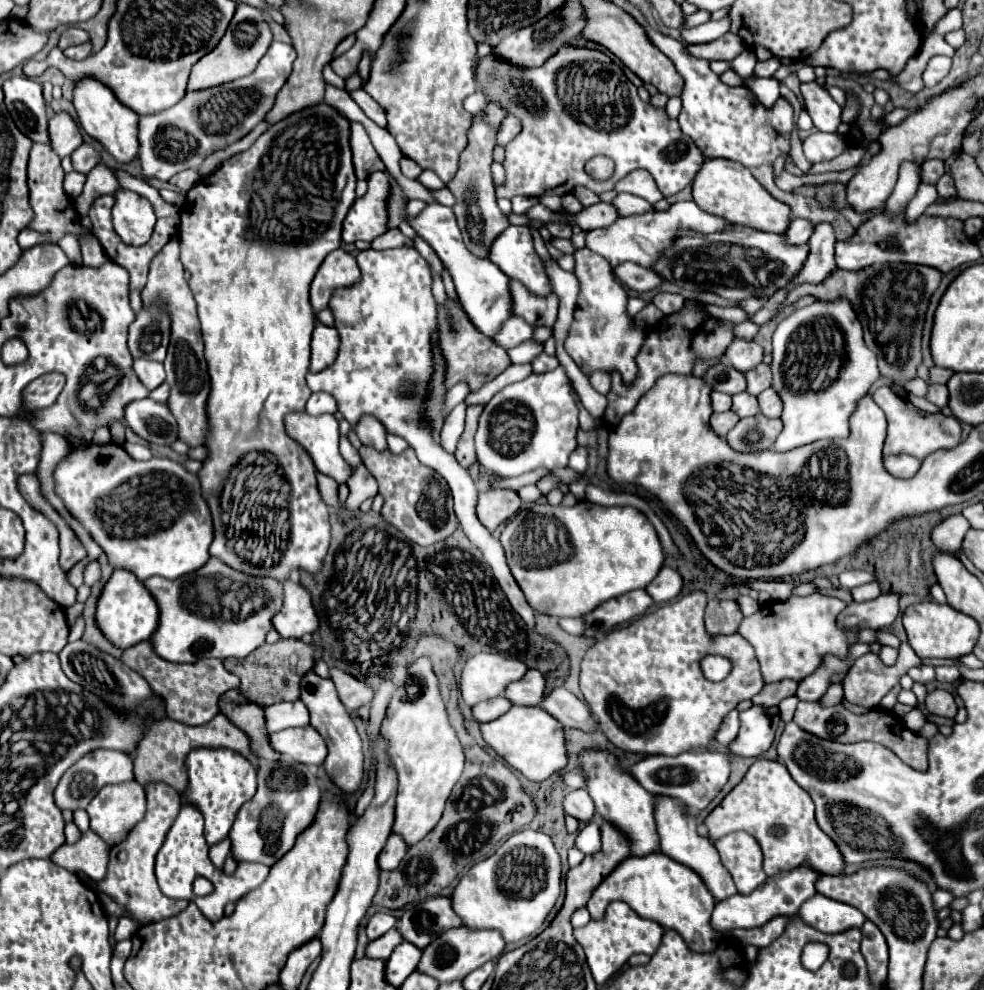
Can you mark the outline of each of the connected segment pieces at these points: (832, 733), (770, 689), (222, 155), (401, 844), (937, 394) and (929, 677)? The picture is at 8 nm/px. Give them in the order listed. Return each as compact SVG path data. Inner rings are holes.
M818 701L814 703L798 703L794 721L800 729L814 733L816 737L828 739L828 741L838 741L838 743L858 743L858 741L874 741L880 743L884 747L890 747L892 753L898 755L898 759L902 759L906 765L918 769L918 771L926 771L928 769L928 757L926 757L926 749L928 749L928 741L920 735L916 735L914 731L910 731L904 721L900 717L896 717L894 713L886 713L882 709L872 709L866 715L854 715L850 713L844 705L836 705L836 707L822 707Z
M780 681L780 683L770 683L770 685L764 685L764 689L752 697L752 703L754 705L766 705L766 709L770 707L778 707L782 699L790 697L796 693L796 687L798 683L794 681Z
M262 121L262 123L258 123L244 139L240 139L240 141L236 141L236 143L232 143L230 147L226 147L226 149L220 149L220 151L214 151L212 155L208 155L206 159L204 159L204 163L196 169L198 171L198 175L208 175L208 173L212 173L214 169L218 169L218 165L224 161L224 159L228 159L228 157L232 157L232 155L236 155L236 153L240 153L240 151L244 151L244 149L248 149L266 129L268 129L270 125L268 125L268 121Z
M392 833L392 835L388 837L386 847L382 849L382 853L380 853L380 857L378 857L378 863L380 863L382 871L392 871L392 869L396 869L396 867L400 865L400 861L404 859L406 851L408 851L406 841L402 841L402 837L398 837L396 833Z
M930 385L926 399L938 407L948 405L948 387L946 385Z
M918 665L918 667L910 667L908 675L916 681L916 683L930 683L936 679L934 675L934 667L926 667L926 665Z

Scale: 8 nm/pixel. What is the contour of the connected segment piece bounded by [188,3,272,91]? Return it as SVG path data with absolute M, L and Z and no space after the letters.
M240 3L236 9L234 19L228 25L226 35L222 37L222 41L218 43L218 47L214 51L210 51L208 55L204 55L192 69L190 73L190 81L188 81L188 89L196 91L196 89L206 89L206 87L216 87L220 83L226 81L234 81L240 77L250 75L258 61L264 57L264 53L268 51L272 43L272 31L268 21L264 19L264 13L260 9L254 9L246 3Z

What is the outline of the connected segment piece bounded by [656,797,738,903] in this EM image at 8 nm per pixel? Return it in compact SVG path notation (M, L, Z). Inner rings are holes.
M656 797L656 825L658 825L662 853L670 855L674 861L696 871L702 877L702 883L706 885L706 889L710 889L716 903L730 897L730 895L736 895L738 893L736 885L734 885L730 873L720 863L720 855L718 855L716 847L706 837L698 835L694 817L688 811L684 811L682 807L684 805L672 797Z

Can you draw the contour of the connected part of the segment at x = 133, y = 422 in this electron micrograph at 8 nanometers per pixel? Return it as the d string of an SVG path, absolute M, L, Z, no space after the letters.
M150 397L132 401L126 407L126 423L136 435L154 445L170 445L178 439L178 423L166 403L156 403Z

